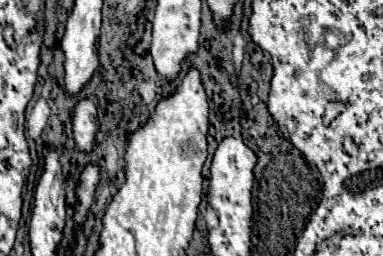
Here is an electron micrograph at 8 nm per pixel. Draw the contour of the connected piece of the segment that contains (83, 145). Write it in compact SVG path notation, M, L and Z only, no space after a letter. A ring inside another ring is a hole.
M83 98L75 104L73 114L71 114L71 126L73 126L73 136L77 146L87 152L93 148L95 142L95 132L99 128L97 122L97 110L95 104L89 98Z

